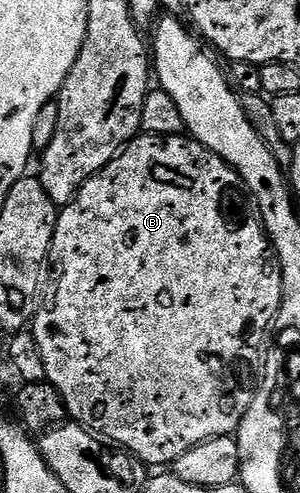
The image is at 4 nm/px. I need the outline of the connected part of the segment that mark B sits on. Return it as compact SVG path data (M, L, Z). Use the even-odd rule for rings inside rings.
M137 135L121 149L101 173L96 173L76 192L76 198L59 210L52 236L50 266L56 276L52 306L41 304L30 332L38 339L42 363L46 363L46 381L59 391L67 416L77 425L107 439L113 446L132 454L145 466L171 466L190 447L215 437L235 434L252 402L253 390L236 381L232 364L244 352L248 329L261 331L273 324L279 313L284 288L280 260L264 229L253 202L238 174L218 155L211 153L191 136L154 137Z

